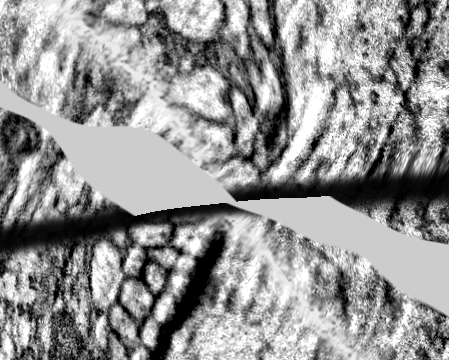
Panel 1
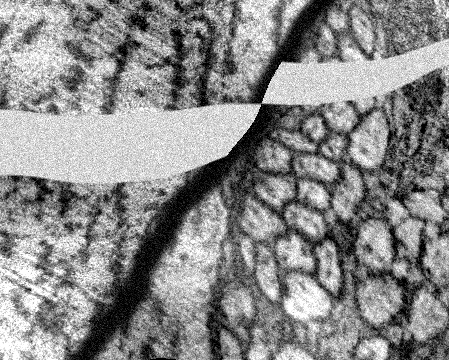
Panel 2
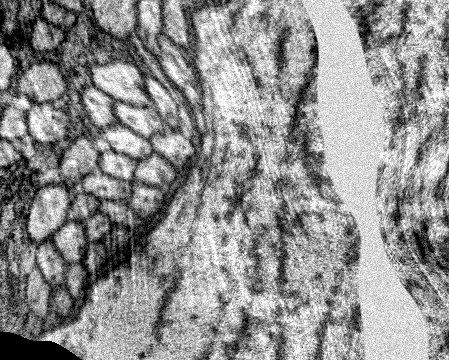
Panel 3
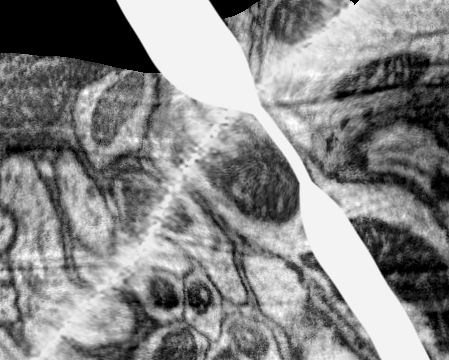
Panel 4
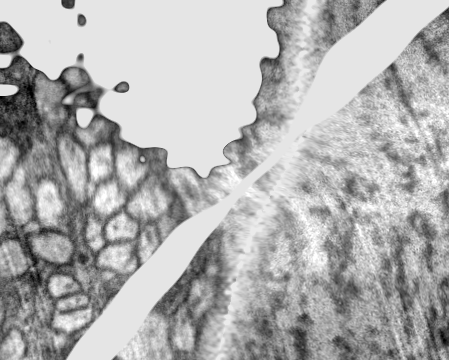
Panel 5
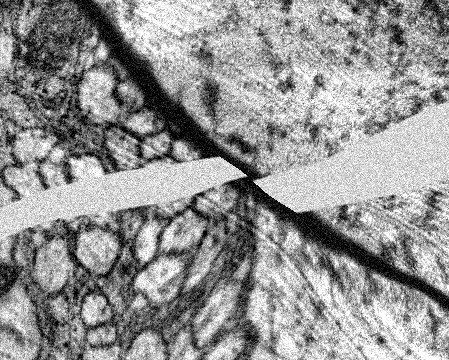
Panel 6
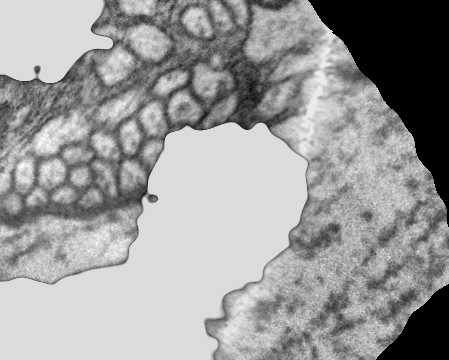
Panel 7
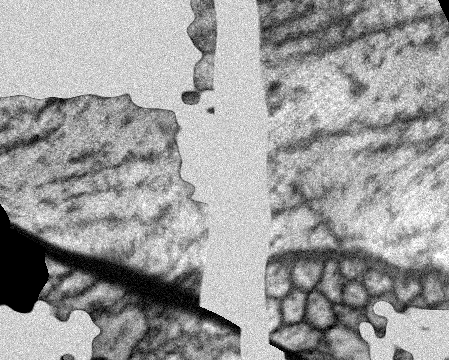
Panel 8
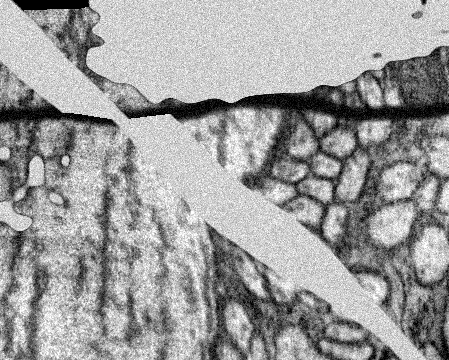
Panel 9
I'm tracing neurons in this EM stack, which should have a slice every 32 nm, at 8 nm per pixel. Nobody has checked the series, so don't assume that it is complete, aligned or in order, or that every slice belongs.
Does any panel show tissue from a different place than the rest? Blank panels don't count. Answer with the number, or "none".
4

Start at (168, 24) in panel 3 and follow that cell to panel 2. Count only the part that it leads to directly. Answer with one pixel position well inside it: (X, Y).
(231, 351)

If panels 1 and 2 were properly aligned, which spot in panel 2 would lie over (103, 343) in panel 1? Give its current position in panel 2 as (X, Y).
(375, 43)

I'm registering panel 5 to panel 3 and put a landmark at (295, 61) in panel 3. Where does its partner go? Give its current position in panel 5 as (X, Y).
(321, 328)

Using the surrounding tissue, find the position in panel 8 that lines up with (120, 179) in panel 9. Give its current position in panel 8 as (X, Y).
(174, 164)

